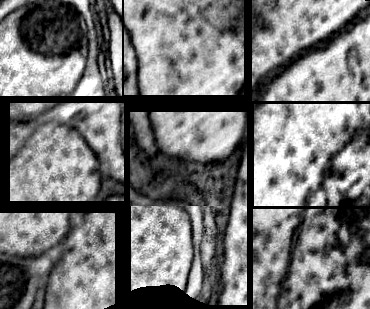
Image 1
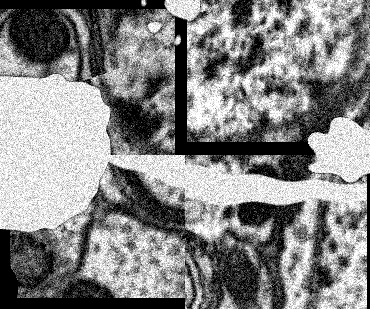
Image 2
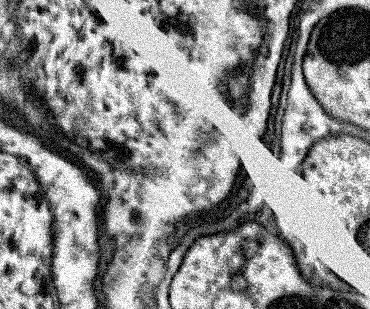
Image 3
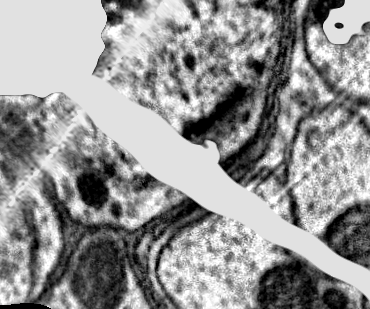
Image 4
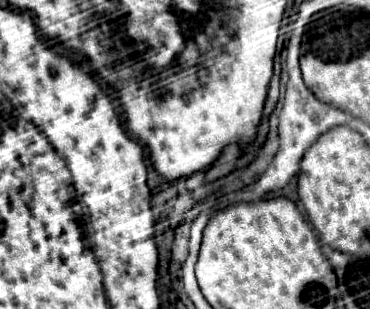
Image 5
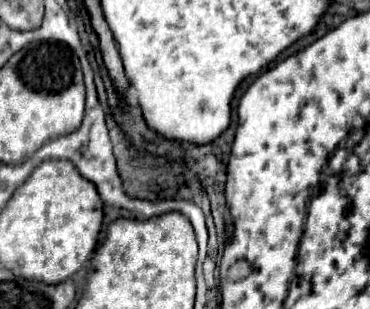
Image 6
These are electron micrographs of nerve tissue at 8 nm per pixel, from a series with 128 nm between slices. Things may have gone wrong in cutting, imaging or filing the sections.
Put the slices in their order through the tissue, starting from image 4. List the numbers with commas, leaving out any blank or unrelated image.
4, 2, 3, 5, 1, 6

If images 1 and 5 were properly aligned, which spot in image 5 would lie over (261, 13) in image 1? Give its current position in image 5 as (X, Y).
(134, 9)

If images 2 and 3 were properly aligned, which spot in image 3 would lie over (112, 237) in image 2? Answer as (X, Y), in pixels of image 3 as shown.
(260, 251)

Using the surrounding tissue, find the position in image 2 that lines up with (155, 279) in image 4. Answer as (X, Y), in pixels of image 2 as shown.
(198, 300)

